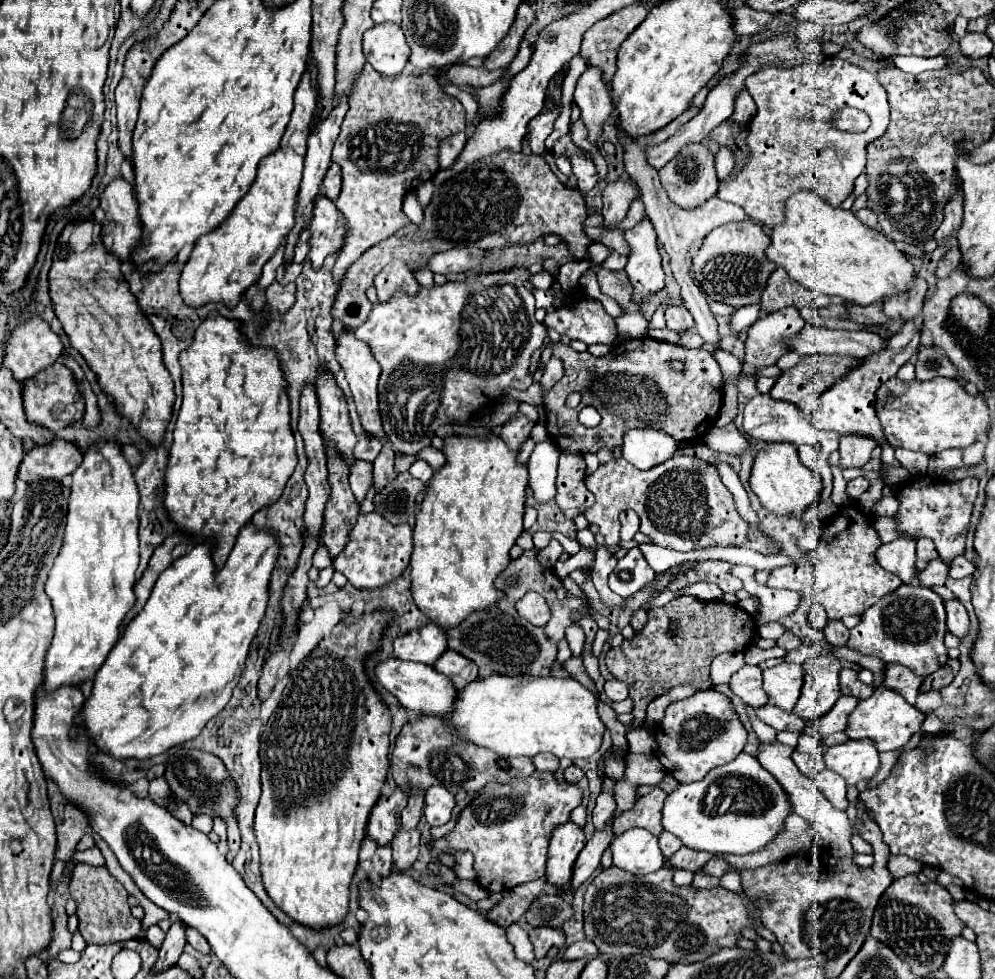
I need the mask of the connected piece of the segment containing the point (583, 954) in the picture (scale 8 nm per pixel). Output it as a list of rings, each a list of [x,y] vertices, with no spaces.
[[[588,938],[580,940],[580,942],[574,942],[566,948],[564,952],[564,960],[578,960],[578,958],[590,958],[590,956],[596,956],[598,950],[596,950],[596,944],[592,944]]]

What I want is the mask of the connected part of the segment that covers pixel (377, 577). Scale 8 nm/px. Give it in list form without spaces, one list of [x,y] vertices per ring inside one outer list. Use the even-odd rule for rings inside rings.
[[[378,512],[360,514],[348,534],[344,550],[332,560],[332,568],[342,572],[348,578],[348,582],[356,588],[376,588],[400,576],[410,562],[410,554],[412,554],[412,528],[408,524],[392,526]]]

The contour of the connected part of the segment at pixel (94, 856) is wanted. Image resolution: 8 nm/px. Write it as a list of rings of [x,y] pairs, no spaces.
[[[92,846],[90,850],[84,850],[84,852],[76,852],[76,854],[70,858],[70,864],[72,864],[72,866],[86,862],[93,866],[102,866],[105,864],[105,859],[96,846]]]

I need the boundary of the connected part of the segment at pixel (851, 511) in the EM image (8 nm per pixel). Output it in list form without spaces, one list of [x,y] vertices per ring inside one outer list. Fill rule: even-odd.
[[[848,506],[846,512],[836,514],[824,528],[824,536],[814,550],[806,554],[808,562],[816,566],[816,584],[814,600],[820,602],[828,618],[840,620],[842,616],[854,614],[860,616],[866,608],[876,604],[882,596],[894,592],[902,582],[894,574],[888,574],[878,562],[874,552],[880,548],[880,540],[872,528],[872,522],[866,514],[858,512],[860,508]]]

